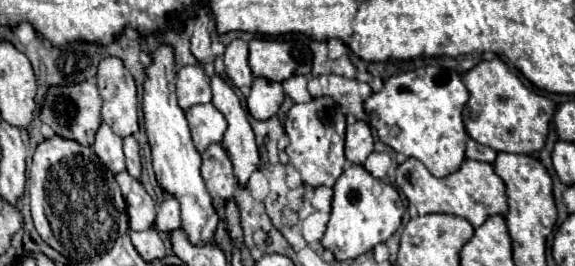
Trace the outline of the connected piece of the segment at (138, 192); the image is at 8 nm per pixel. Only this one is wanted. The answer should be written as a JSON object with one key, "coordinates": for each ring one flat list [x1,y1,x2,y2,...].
{"coordinates":[[126,171,116,175,116,181,122,189,126,209,128,209,128,219,130,219,130,229,132,231,146,231,154,227,156,221,156,205,152,197,146,193,142,183,138,179,132,179]]}

